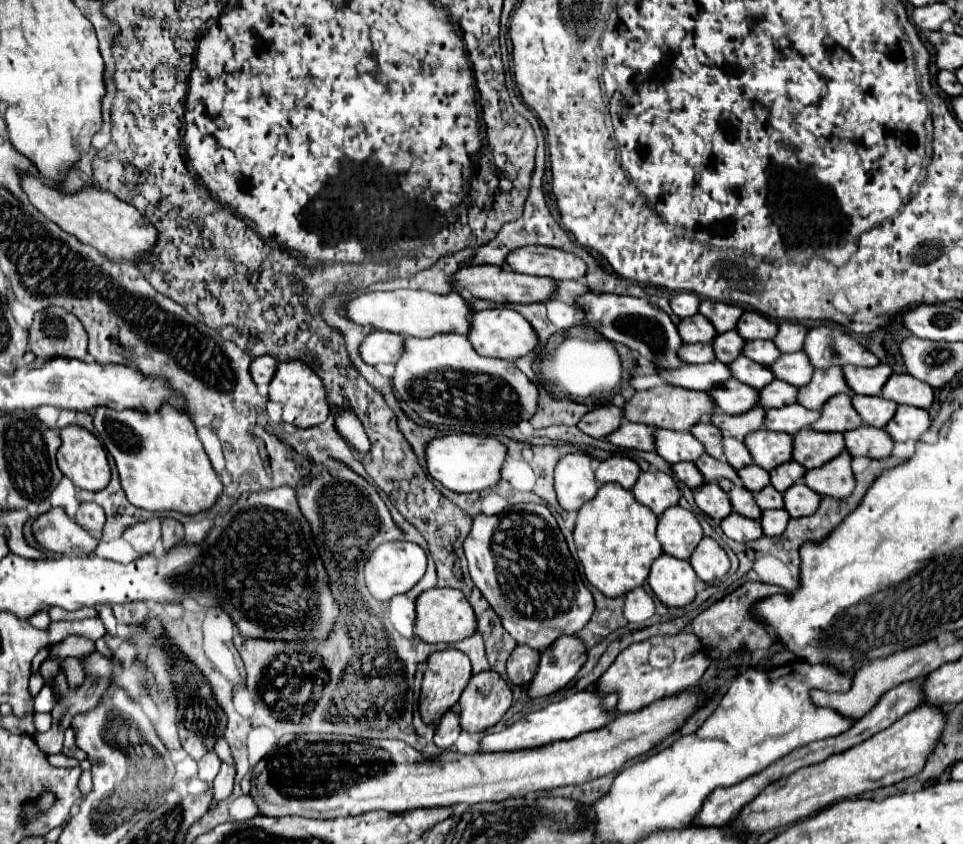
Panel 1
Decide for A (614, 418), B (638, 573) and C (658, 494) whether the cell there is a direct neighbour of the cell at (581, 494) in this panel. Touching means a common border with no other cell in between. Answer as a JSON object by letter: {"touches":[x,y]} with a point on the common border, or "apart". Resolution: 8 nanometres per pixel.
{"A":"apart","B":{"touches":[589,499]},"C":"apart"}

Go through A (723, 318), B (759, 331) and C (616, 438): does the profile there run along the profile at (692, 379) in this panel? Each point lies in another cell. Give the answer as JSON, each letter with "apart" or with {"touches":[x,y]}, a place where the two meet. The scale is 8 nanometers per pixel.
{"A":"apart","B":"apart","C":"apart"}

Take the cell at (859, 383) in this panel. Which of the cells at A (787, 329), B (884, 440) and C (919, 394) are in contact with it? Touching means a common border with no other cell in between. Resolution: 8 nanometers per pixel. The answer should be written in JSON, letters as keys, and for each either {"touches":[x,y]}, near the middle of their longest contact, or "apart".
{"A":"apart","B":"apart","C":{"touches":[885,383]}}

